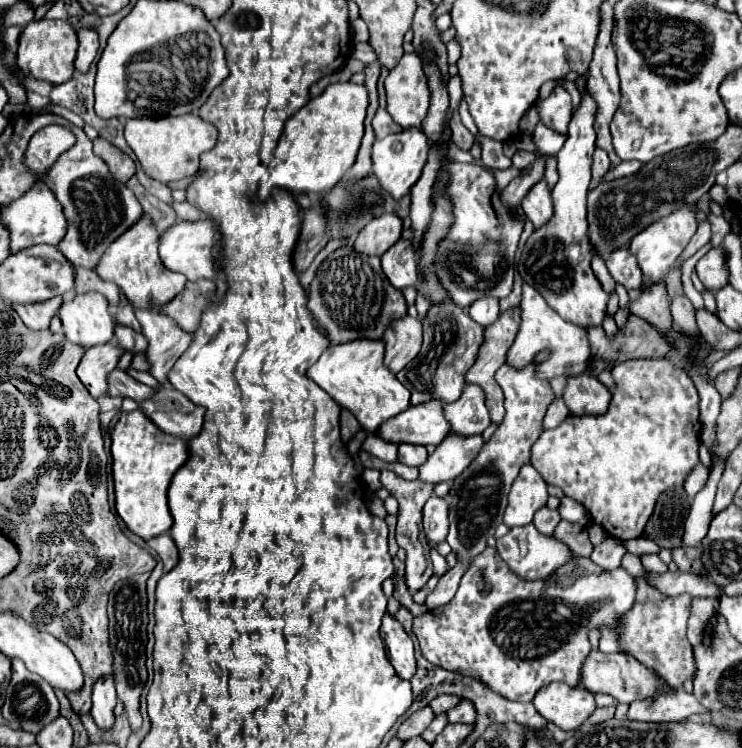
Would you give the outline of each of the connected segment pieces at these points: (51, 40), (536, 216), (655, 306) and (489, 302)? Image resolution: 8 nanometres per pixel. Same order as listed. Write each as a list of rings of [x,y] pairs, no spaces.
[[[38,20],[30,22],[20,34],[20,46],[16,52],[16,64],[24,72],[24,76],[32,76],[36,80],[46,80],[52,84],[68,82],[74,74],[74,58],[78,50],[76,30],[62,20]]]
[[[540,180],[522,200],[522,210],[526,214],[526,218],[534,224],[534,228],[544,226],[552,214],[552,198],[550,198],[550,190],[546,186],[546,180]]]
[[[650,286],[650,290],[644,290],[642,296],[632,302],[630,312],[638,314],[640,318],[646,318],[662,332],[672,324],[670,298],[666,298],[666,290],[662,290],[662,286]]]
[[[490,296],[478,298],[478,302],[472,302],[472,306],[468,308],[468,314],[470,314],[472,320],[482,324],[484,328],[490,326],[498,318],[498,314],[500,314],[498,298],[490,298]]]

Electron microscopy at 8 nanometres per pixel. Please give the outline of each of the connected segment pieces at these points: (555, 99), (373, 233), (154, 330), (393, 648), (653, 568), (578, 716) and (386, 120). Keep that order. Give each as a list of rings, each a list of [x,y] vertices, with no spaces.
[[[556,86],[550,92],[550,96],[542,100],[542,104],[538,104],[538,114],[540,114],[540,122],[544,122],[548,128],[566,134],[572,116],[570,94],[562,86]]]
[[[382,214],[378,218],[372,218],[354,240],[354,250],[360,254],[370,256],[382,256],[398,238],[402,232],[402,220],[396,214]]]
[[[158,308],[136,310],[136,318],[142,326],[142,334],[148,340],[146,360],[150,364],[150,374],[164,384],[168,370],[188,350],[192,334],[180,330],[174,320],[160,316]]]
[[[384,614],[380,634],[388,648],[388,656],[390,656],[394,670],[398,672],[400,678],[410,680],[416,674],[416,658],[414,658],[412,638],[406,634],[402,624],[390,614]]]
[[[646,554],[640,560],[642,560],[644,568],[650,570],[650,572],[658,572],[658,574],[664,574],[666,572],[666,564],[656,554]]]
[[[562,682],[544,686],[536,694],[534,706],[548,722],[554,722],[558,728],[568,732],[578,730],[596,710],[594,694],[590,690]]]
[[[378,108],[376,116],[374,116],[374,120],[372,120],[372,126],[374,126],[374,132],[376,132],[376,138],[378,138],[378,140],[382,140],[384,136],[400,130],[400,126],[394,124],[394,120],[390,118],[390,114],[388,114],[384,108]]]

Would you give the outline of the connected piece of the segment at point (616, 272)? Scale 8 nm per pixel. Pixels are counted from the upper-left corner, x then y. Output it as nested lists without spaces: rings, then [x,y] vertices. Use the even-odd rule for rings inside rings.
[[[628,244],[622,246],[622,250],[614,250],[610,258],[606,258],[606,266],[616,282],[620,282],[624,288],[640,288],[640,270],[638,262],[634,262],[634,256],[628,250]]]

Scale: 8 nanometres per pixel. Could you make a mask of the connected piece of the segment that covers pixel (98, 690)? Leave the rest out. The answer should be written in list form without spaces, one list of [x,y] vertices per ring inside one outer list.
[[[98,678],[92,690],[92,718],[96,724],[104,730],[112,728],[114,724],[114,706],[116,706],[116,690],[114,690],[114,678]]]

